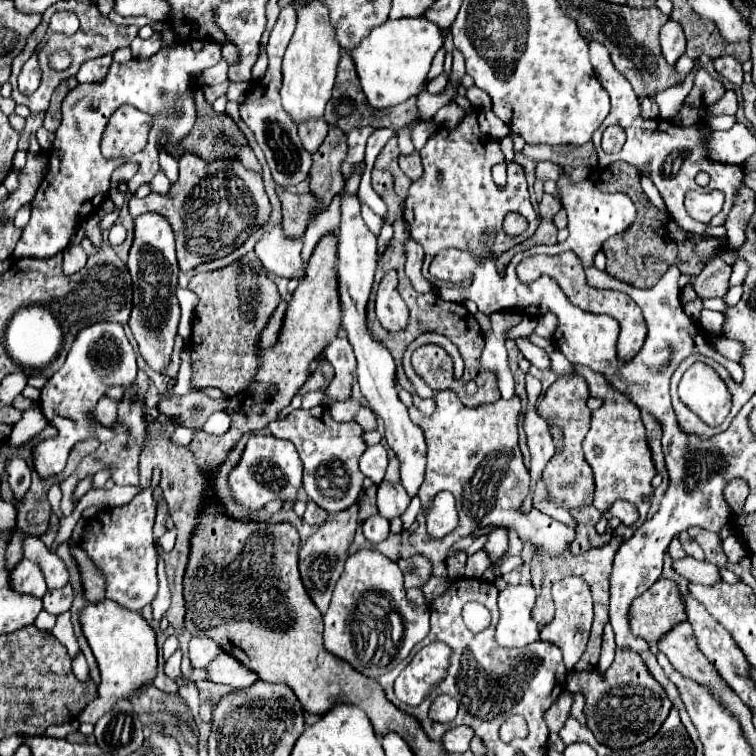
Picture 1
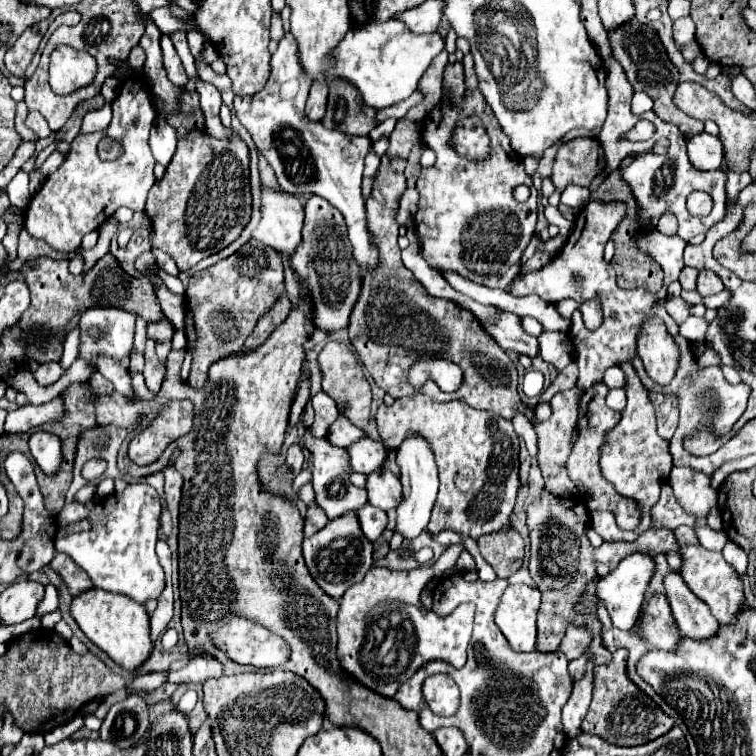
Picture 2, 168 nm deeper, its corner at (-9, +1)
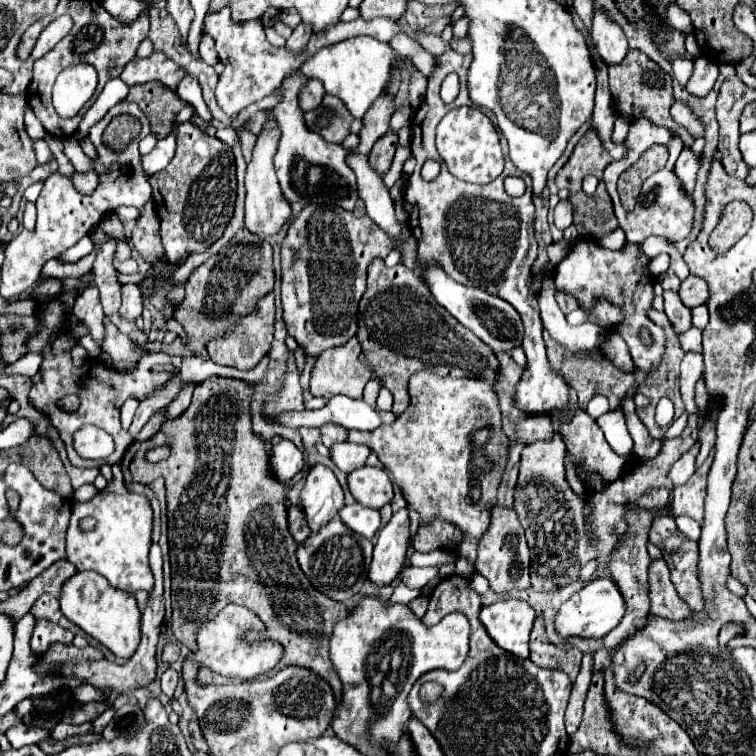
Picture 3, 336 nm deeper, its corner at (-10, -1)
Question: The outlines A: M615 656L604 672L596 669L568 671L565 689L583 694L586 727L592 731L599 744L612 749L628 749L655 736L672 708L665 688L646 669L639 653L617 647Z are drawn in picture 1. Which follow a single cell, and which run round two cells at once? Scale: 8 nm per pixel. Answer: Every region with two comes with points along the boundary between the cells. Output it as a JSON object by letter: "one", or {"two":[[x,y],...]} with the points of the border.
{"A":"one"}

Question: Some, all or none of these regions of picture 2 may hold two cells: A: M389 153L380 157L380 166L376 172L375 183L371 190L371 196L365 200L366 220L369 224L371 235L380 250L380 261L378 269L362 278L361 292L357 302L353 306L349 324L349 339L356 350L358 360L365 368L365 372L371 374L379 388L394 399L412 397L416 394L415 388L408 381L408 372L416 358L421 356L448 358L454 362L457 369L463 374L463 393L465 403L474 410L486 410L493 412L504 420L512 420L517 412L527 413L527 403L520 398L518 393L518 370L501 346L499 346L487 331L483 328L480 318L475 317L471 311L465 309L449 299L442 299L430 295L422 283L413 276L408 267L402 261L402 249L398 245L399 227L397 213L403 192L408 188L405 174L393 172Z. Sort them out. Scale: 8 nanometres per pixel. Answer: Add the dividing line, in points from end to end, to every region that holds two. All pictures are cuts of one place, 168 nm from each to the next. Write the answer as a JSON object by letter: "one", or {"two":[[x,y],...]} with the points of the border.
{"A":"one"}

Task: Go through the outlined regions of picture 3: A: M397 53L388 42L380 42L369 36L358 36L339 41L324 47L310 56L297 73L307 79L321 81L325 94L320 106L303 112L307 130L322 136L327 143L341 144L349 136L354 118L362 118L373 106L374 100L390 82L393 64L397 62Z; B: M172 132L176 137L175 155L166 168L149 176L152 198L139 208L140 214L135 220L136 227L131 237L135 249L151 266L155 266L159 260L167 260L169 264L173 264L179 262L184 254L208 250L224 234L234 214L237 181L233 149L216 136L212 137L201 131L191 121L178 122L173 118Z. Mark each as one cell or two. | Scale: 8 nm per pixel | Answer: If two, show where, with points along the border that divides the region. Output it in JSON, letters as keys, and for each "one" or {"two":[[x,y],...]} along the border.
{"A":{"two":[[325,94],[333,94],[339,98],[345,108],[355,117]]},"B":{"two":[[152,199],[160,223],[160,242],[167,259]]}}

